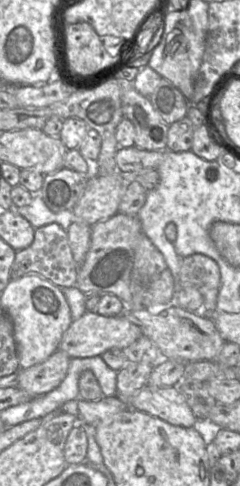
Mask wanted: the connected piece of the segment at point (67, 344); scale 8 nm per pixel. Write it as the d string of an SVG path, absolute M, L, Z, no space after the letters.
M95 311L85 312L80 318L71 322L61 338L58 350L65 352L70 358L101 356L111 348L122 350L142 336L141 329L123 314L107 317Z

